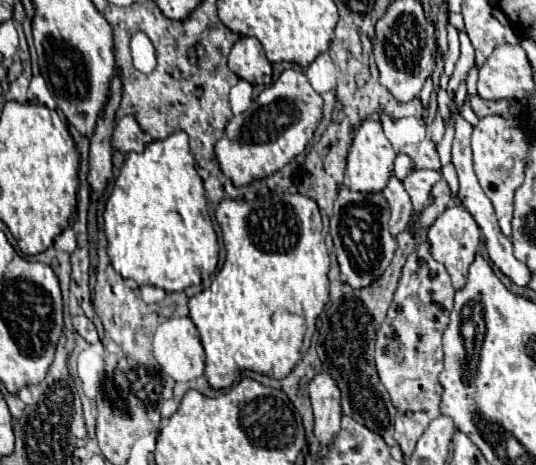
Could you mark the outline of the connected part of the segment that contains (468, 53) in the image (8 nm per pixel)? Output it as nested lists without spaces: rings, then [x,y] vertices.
[[[461,31],[461,33],[459,33],[459,39],[461,39],[461,57],[459,57],[459,61],[457,61],[457,65],[455,65],[455,71],[453,71],[453,75],[451,75],[451,79],[449,79],[449,85],[447,85],[449,97],[455,95],[459,83],[467,79],[467,73],[469,73],[469,69],[471,69],[473,63],[475,63],[473,45],[471,45],[467,33]]]

